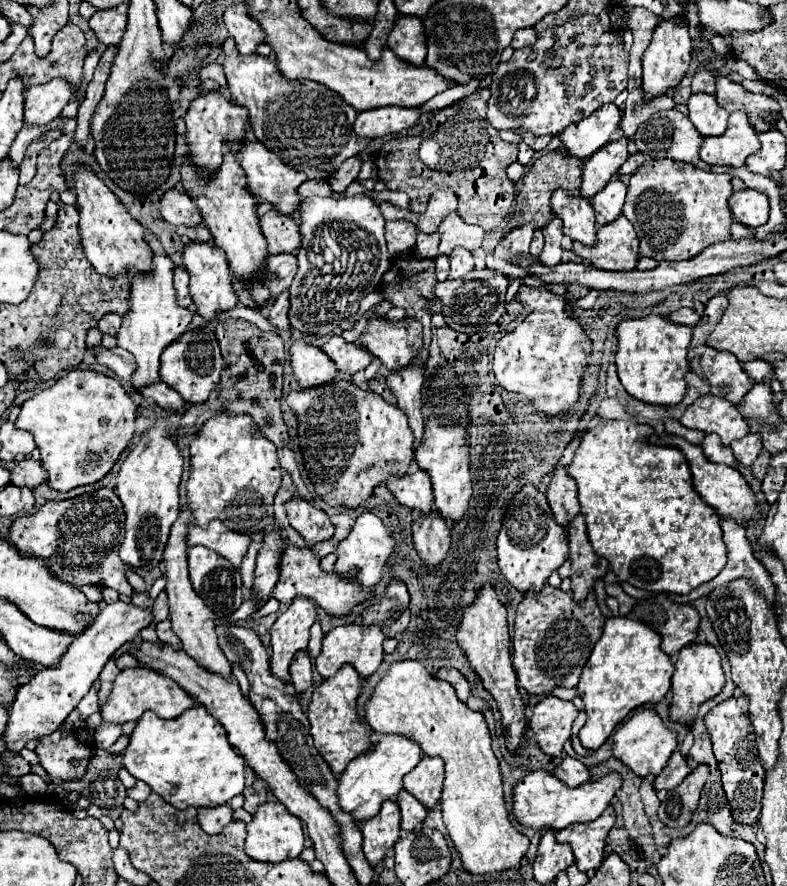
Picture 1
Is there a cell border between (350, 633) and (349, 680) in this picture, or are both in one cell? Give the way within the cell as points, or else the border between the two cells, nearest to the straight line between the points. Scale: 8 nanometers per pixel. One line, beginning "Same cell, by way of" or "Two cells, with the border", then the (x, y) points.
Two cells, with the border (325, 679), (334, 676), (343, 664), (353, 666), (362, 676), (362, 679), (364, 679)

